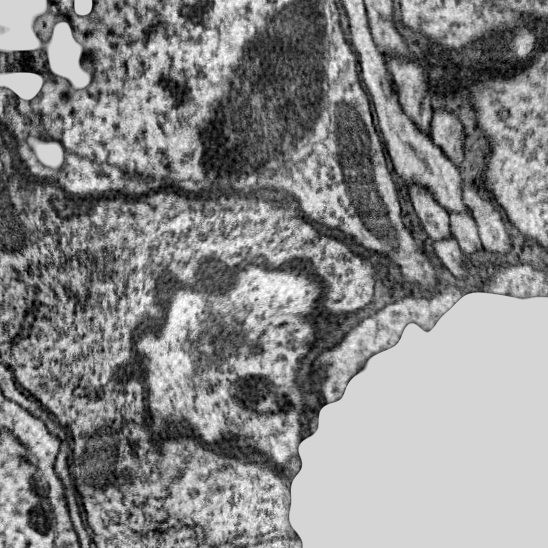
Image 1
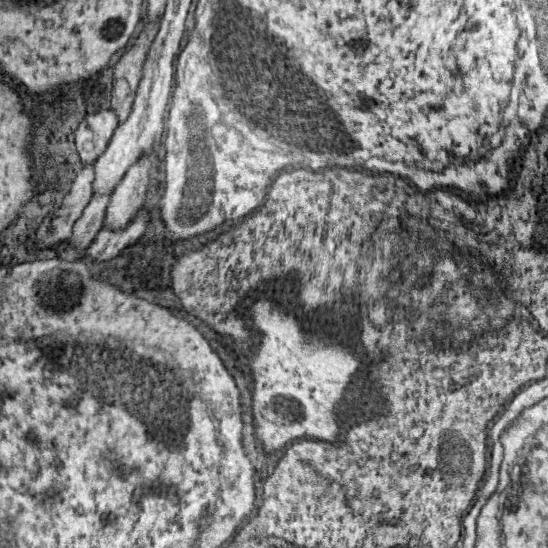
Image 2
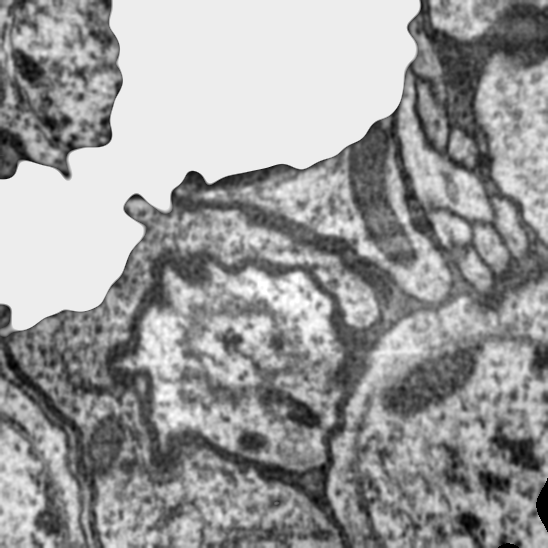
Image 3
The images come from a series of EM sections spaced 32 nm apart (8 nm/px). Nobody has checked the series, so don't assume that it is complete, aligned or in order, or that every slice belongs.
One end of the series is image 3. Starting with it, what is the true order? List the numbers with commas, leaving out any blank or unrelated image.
3, 1, 2

